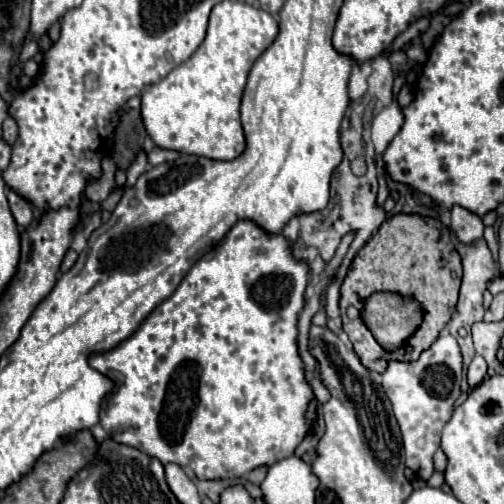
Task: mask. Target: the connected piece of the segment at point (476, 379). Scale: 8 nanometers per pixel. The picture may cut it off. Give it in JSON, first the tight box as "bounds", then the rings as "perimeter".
{"bounds":[466,356,486,388],"perimeter":[[[474,356],[472,358],[472,362],[470,362],[470,366],[468,366],[468,374],[466,374],[466,380],[468,380],[468,386],[470,388],[474,388],[474,386],[478,386],[480,382],[482,382],[482,378],[486,376],[486,362],[484,362],[484,358],[482,356]]]}

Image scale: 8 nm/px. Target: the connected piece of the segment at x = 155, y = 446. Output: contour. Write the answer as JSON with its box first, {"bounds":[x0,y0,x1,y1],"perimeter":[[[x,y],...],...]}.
{"bounds":[88,220,314,480],"perimeter":[[[240,220],[220,244],[216,244],[210,252],[206,252],[184,276],[176,292],[160,302],[148,318],[138,326],[138,330],[122,340],[118,346],[114,346],[108,352],[92,352],[88,362],[92,368],[96,368],[100,374],[120,374],[118,386],[104,402],[100,410],[100,424],[112,436],[116,442],[134,446],[142,452],[146,452],[152,458],[158,458],[162,464],[174,462],[182,468],[190,468],[198,480],[236,480],[242,474],[260,468],[260,466],[272,466],[278,460],[284,460],[286,456],[292,456],[296,446],[306,438],[308,434],[308,422],[306,422],[306,410],[310,400],[314,400],[314,390],[310,382],[306,380],[304,362],[298,354],[298,318],[304,310],[306,298],[304,290],[310,282],[310,266],[300,260],[294,254],[294,242],[290,242],[282,232],[266,232],[252,220]]]}

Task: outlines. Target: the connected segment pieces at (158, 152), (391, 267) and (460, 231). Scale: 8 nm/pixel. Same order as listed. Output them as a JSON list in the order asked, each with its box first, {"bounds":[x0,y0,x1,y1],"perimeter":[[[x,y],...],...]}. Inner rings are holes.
[{"bounds":[148,148,178,166],"perimeter":[[[154,148],[150,154],[148,154],[148,160],[152,166],[158,166],[158,164],[164,164],[164,162],[172,162],[178,158],[178,152],[172,152],[172,150],[162,150],[162,148]]]},{"bounds":[340,214,462,372],"perimeter":[[[396,214],[392,218],[388,218],[382,228],[372,236],[372,240],[356,254],[356,258],[352,260],[350,272],[340,288],[340,312],[342,312],[342,322],[344,322],[344,332],[348,334],[354,352],[358,354],[358,358],[362,360],[362,364],[366,364],[368,370],[376,370],[376,372],[384,372],[388,362],[394,360],[396,356],[388,350],[384,350],[378,340],[372,336],[372,332],[366,328],[364,320],[362,320],[362,310],[366,300],[374,294],[374,292],[394,292],[400,294],[404,298],[414,298],[422,304],[422,324],[416,328],[416,332],[412,334],[412,342],[428,342],[430,344],[438,338],[440,330],[448,324],[448,320],[452,318],[454,310],[456,310],[456,300],[458,300],[458,290],[460,290],[460,278],[462,278],[462,264],[460,264],[460,256],[454,250],[452,242],[450,242],[450,234],[446,230],[446,226],[440,220],[434,218],[422,218],[416,214]]]},{"bounds":[450,206,484,244],"perimeter":[[[454,206],[452,208],[450,230],[456,234],[456,238],[462,244],[474,244],[476,240],[482,238],[484,226],[482,226],[482,220],[478,216],[474,216],[472,212],[468,212],[468,210],[460,208],[460,206]]]}]

